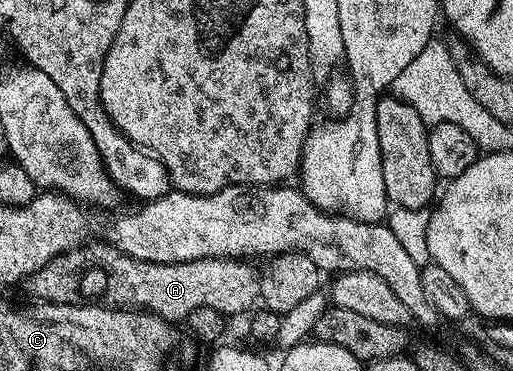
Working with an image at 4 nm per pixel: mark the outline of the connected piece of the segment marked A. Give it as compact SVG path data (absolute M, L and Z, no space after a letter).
M85 243L50 259L50 263L30 274L26 288L37 302L53 301L59 305L75 305L84 273L91 269L105 269L112 297L116 300L113 302L117 306L147 311L164 321L184 323L187 322L190 311L195 311L198 307L214 307L214 311L225 315L247 314L260 297L260 277L248 265L251 264L247 260L227 257L198 259L186 263L146 263L107 243Z

